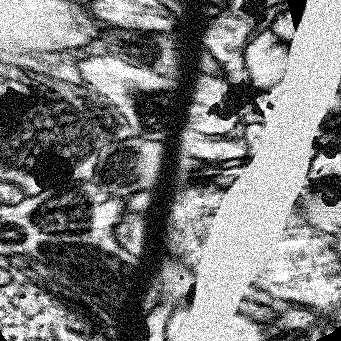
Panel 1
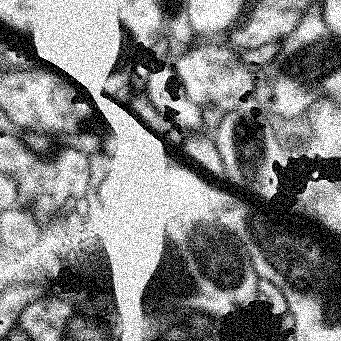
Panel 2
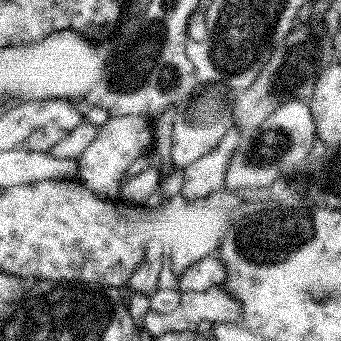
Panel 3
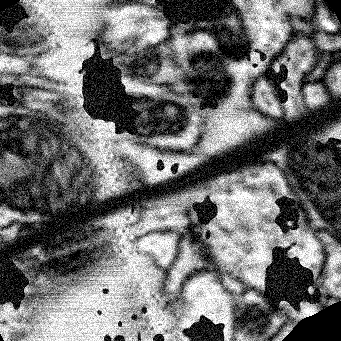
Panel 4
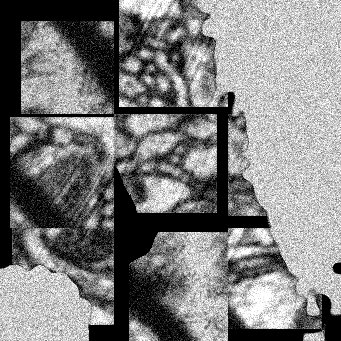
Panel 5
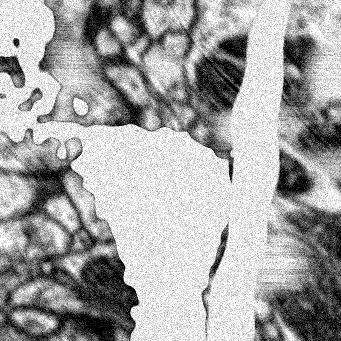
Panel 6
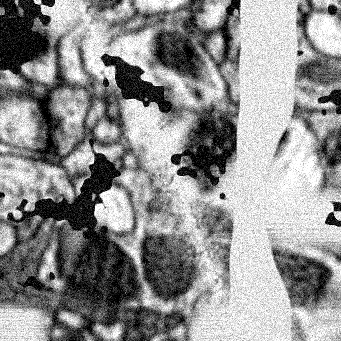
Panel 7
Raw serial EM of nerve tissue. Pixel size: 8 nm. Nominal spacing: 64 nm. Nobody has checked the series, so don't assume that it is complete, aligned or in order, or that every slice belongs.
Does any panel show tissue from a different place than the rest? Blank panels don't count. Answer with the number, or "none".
5

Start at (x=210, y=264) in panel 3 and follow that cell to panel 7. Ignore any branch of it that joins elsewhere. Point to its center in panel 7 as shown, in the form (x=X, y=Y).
(x=215, y=44)

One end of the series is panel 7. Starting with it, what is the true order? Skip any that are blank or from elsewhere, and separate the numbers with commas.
7, 2, 1, 4, 6, 3

